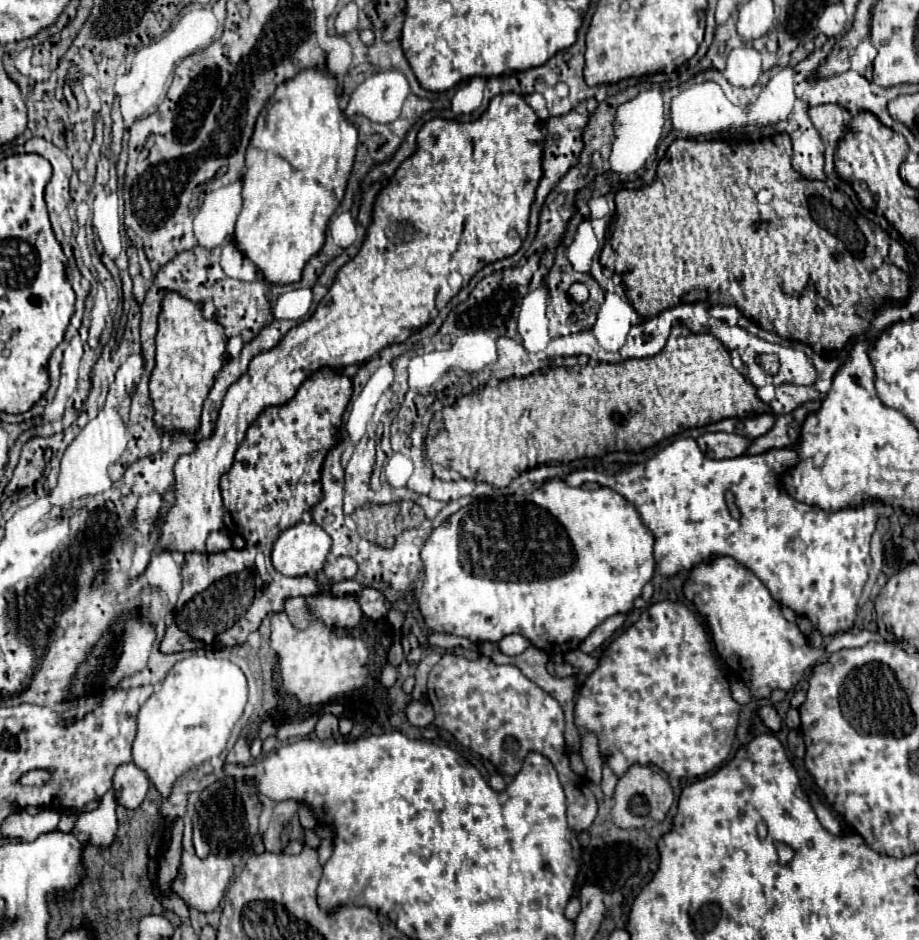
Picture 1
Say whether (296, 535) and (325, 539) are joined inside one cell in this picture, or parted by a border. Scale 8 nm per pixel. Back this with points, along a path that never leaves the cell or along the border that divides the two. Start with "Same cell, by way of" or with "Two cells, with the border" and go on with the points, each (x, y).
Same cell, by way of (311, 540)

